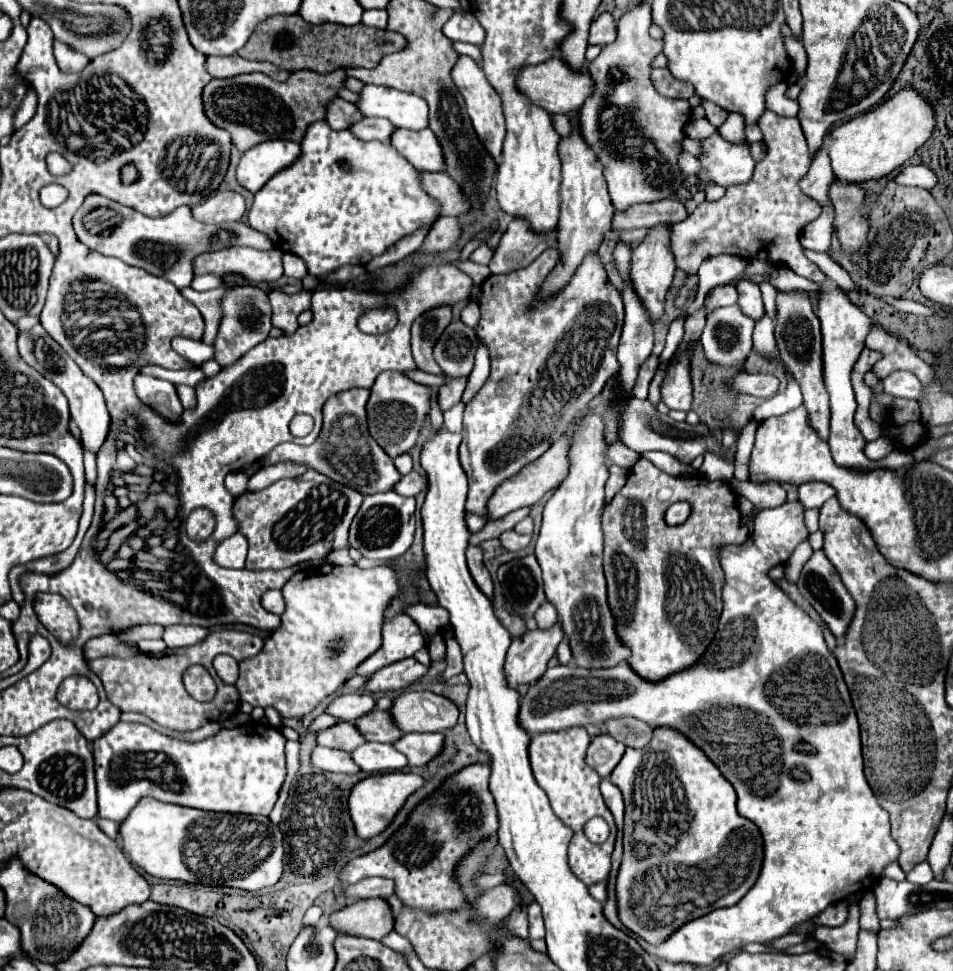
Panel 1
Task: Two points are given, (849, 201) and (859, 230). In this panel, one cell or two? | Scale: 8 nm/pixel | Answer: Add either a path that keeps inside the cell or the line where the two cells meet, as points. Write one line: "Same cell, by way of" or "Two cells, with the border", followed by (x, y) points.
Same cell, by way of (856, 216)

